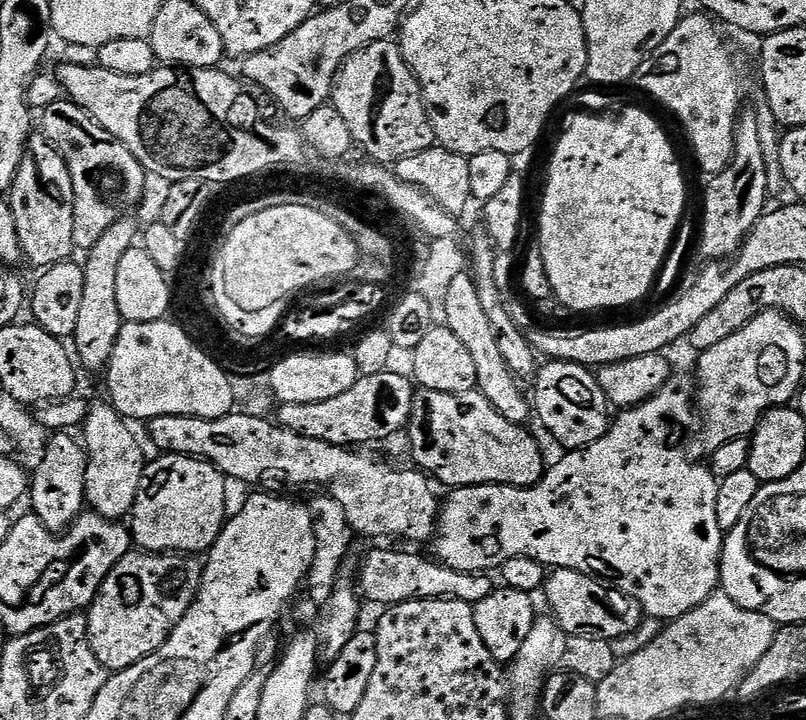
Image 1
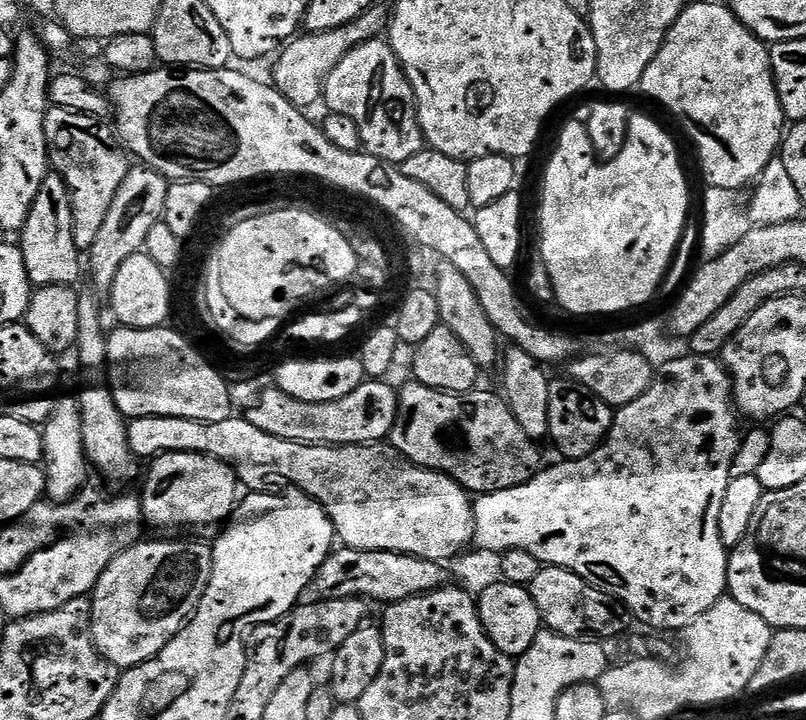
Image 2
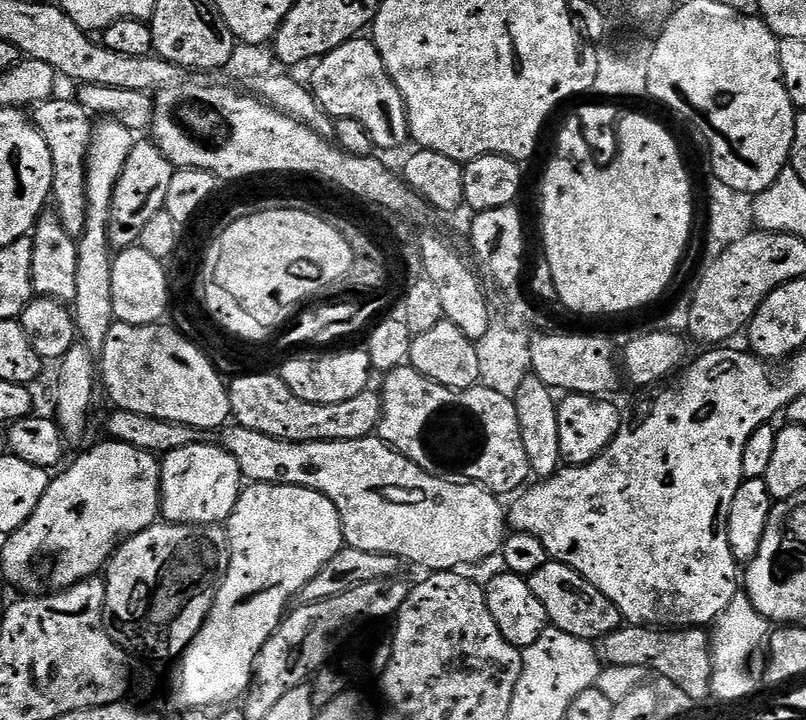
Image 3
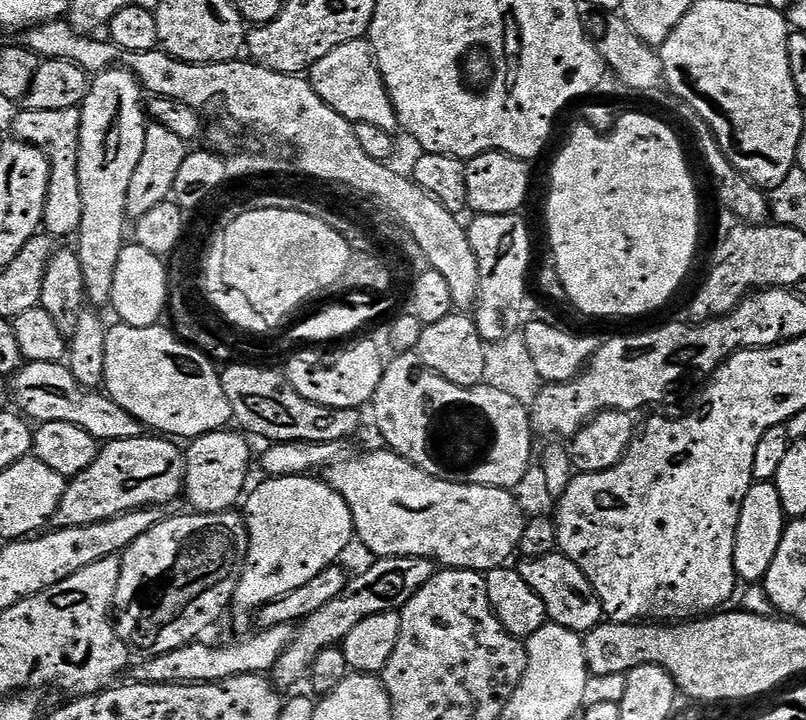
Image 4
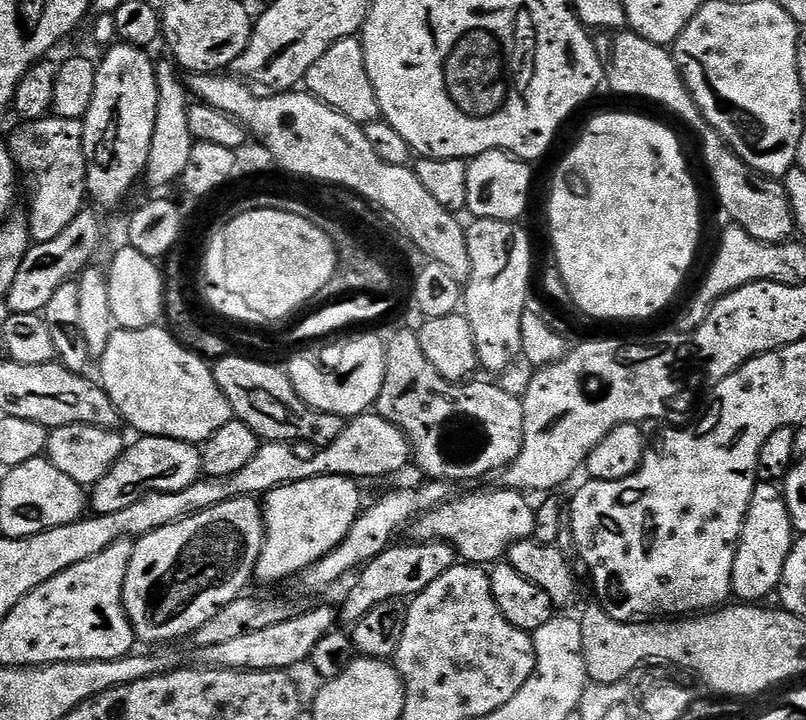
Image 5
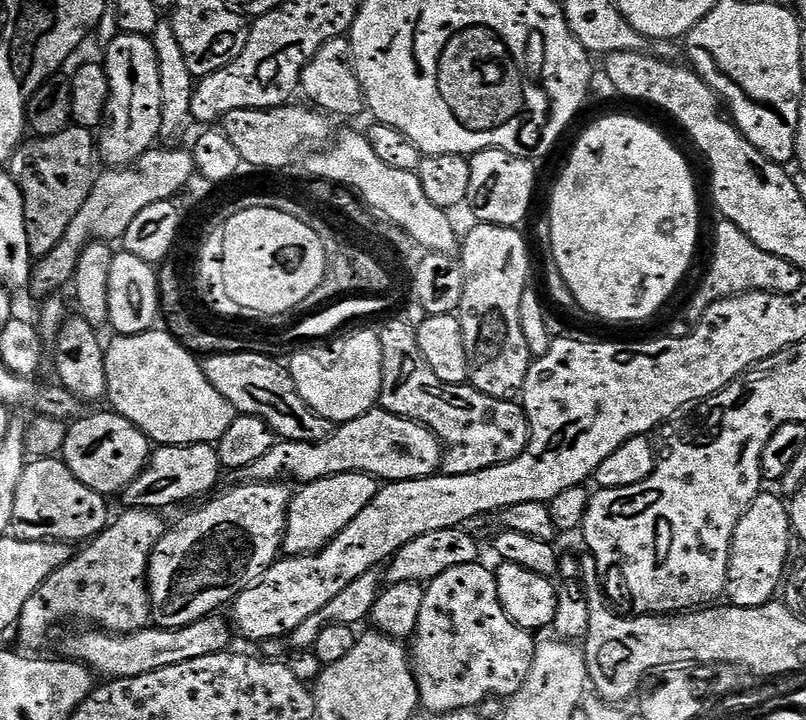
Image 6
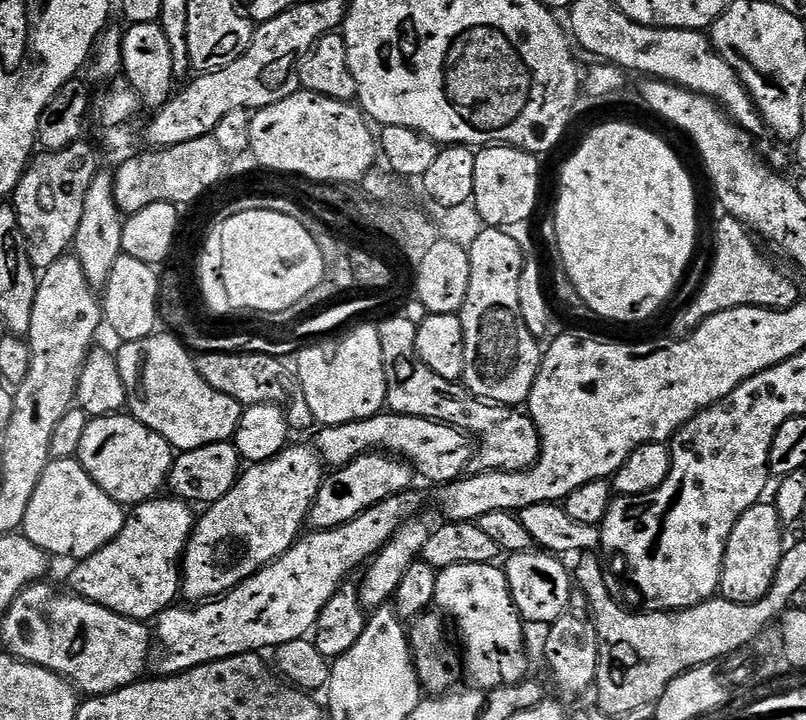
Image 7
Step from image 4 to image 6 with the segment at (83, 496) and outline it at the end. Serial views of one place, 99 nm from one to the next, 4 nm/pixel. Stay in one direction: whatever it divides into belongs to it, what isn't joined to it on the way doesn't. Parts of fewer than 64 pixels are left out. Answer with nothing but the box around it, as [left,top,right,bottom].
[122,444,222,510]

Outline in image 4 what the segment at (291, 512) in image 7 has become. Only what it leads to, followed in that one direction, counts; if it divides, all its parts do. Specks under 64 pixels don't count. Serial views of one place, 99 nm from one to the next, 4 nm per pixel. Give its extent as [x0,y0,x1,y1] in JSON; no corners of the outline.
[110,510,248,656]

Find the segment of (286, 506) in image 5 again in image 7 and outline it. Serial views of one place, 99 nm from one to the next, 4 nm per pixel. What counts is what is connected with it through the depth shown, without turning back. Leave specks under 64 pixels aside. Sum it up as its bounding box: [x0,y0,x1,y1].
[307,451,414,529]

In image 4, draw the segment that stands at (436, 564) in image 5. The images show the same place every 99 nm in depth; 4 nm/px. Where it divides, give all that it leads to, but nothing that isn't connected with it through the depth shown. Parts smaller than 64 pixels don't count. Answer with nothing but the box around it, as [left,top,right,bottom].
[270,556,438,689]

